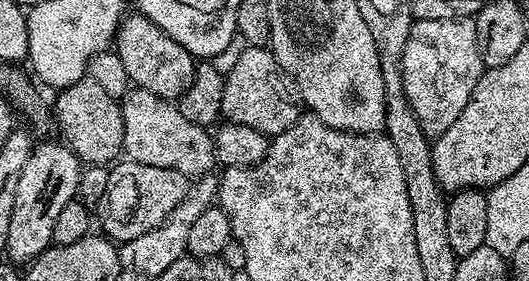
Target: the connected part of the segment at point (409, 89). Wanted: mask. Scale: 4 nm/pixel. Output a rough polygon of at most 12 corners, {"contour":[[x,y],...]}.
{"contour":[[413,20],[402,87],[435,139],[485,70],[475,20]]}

